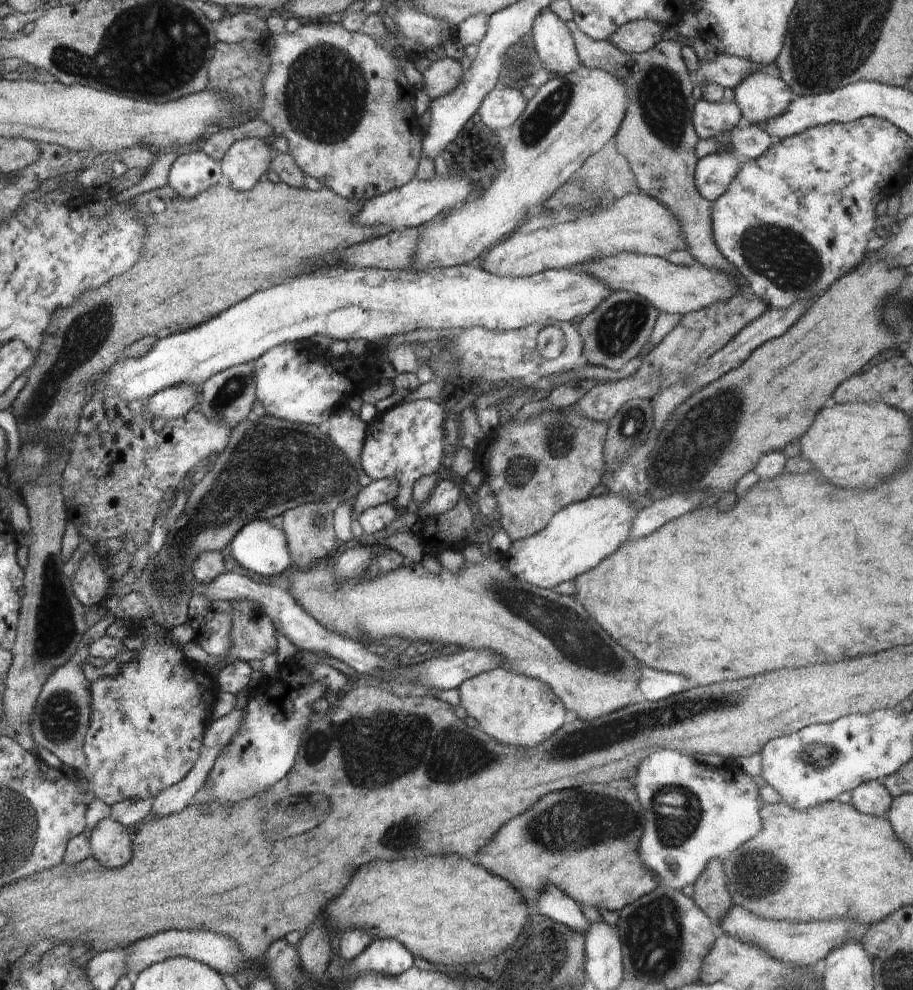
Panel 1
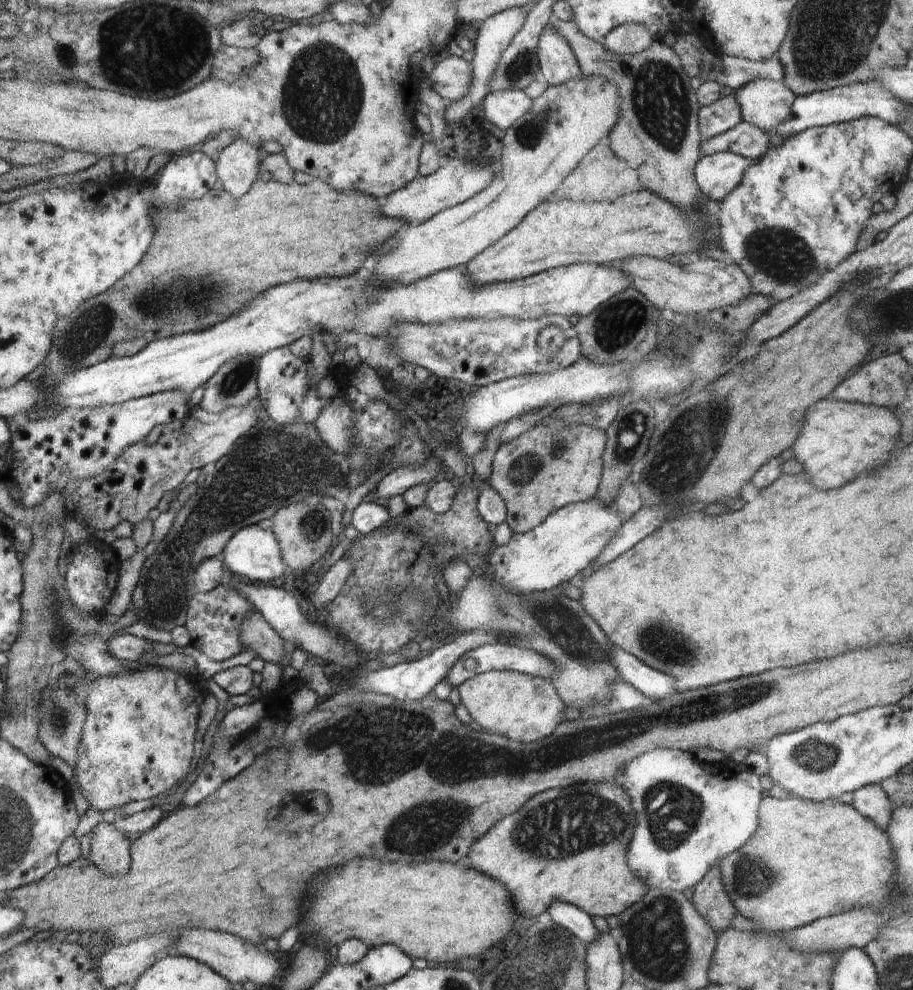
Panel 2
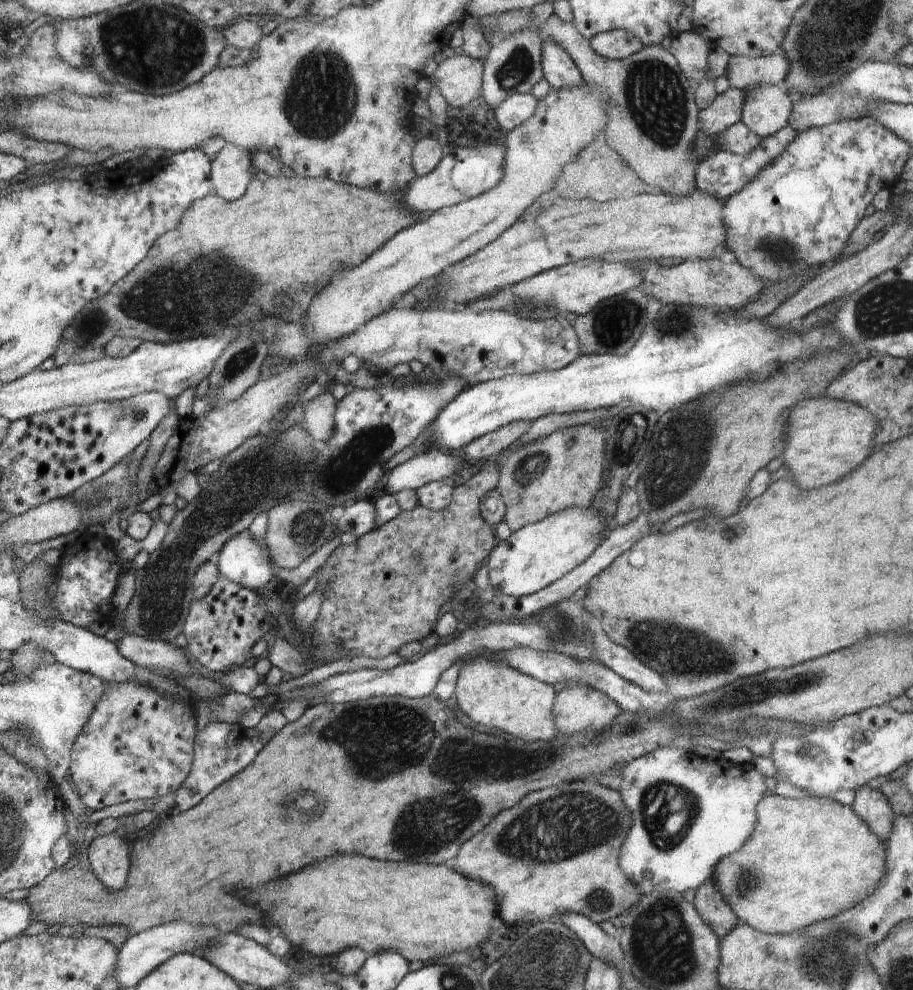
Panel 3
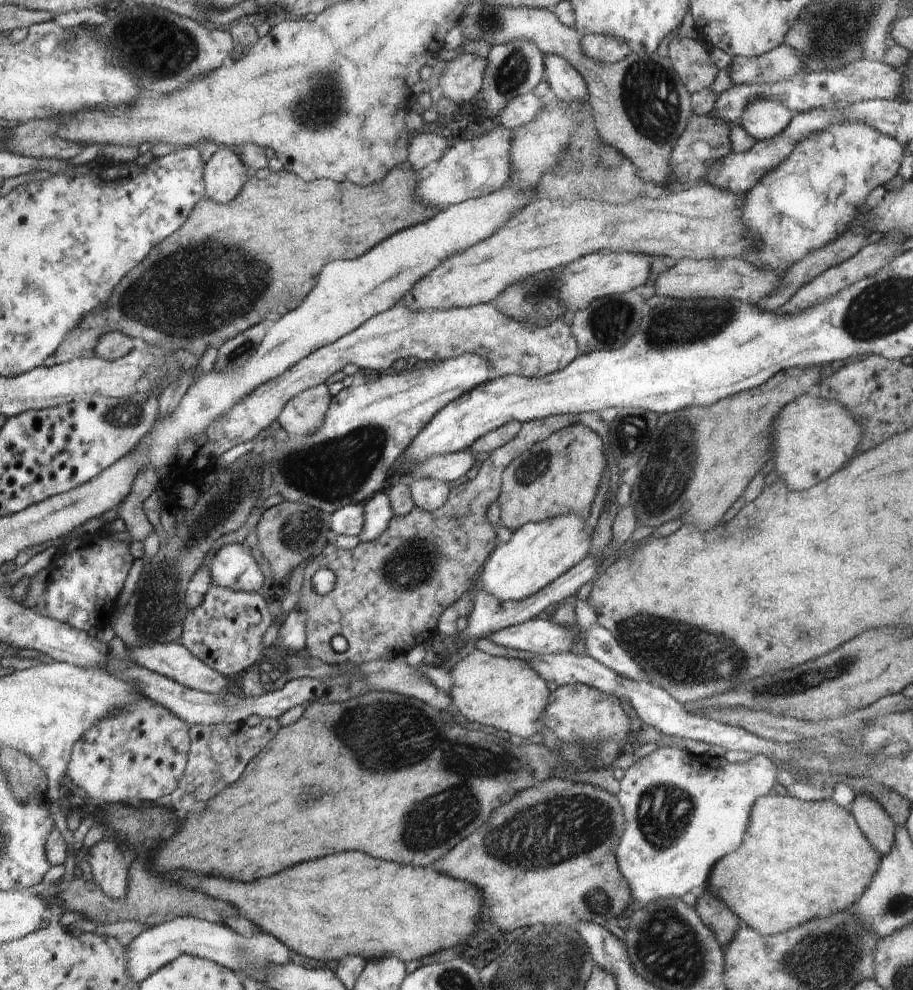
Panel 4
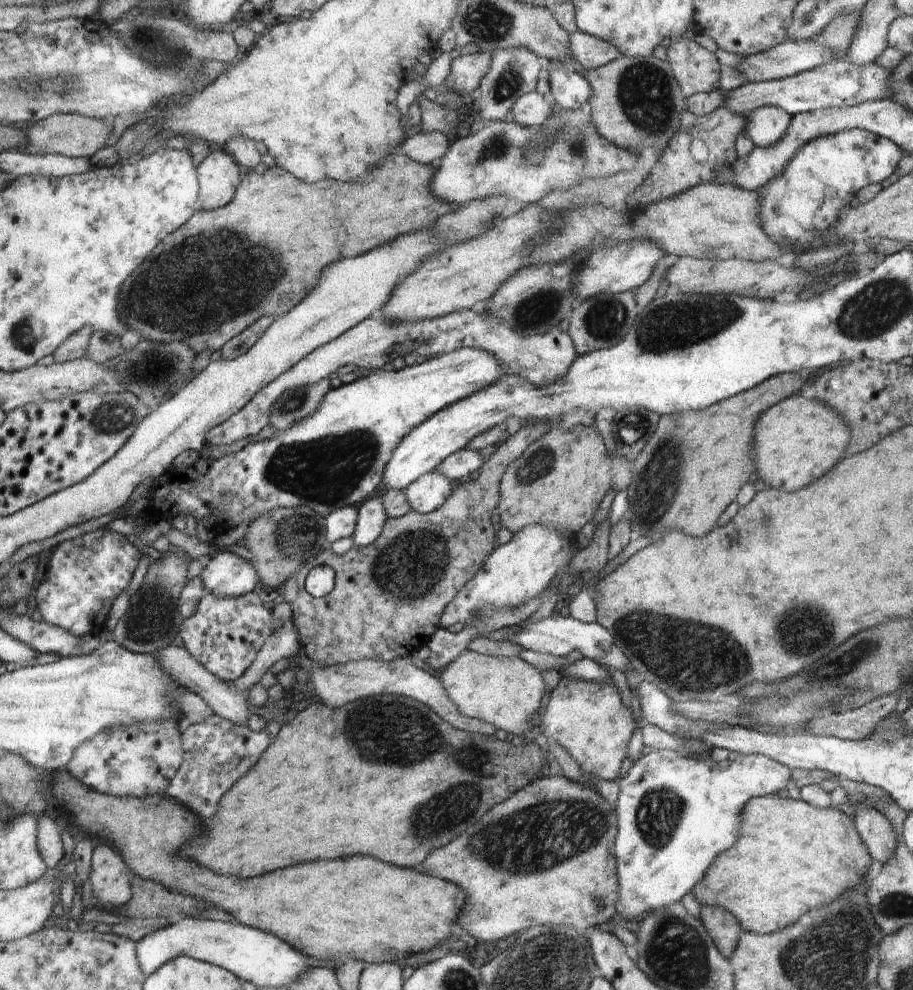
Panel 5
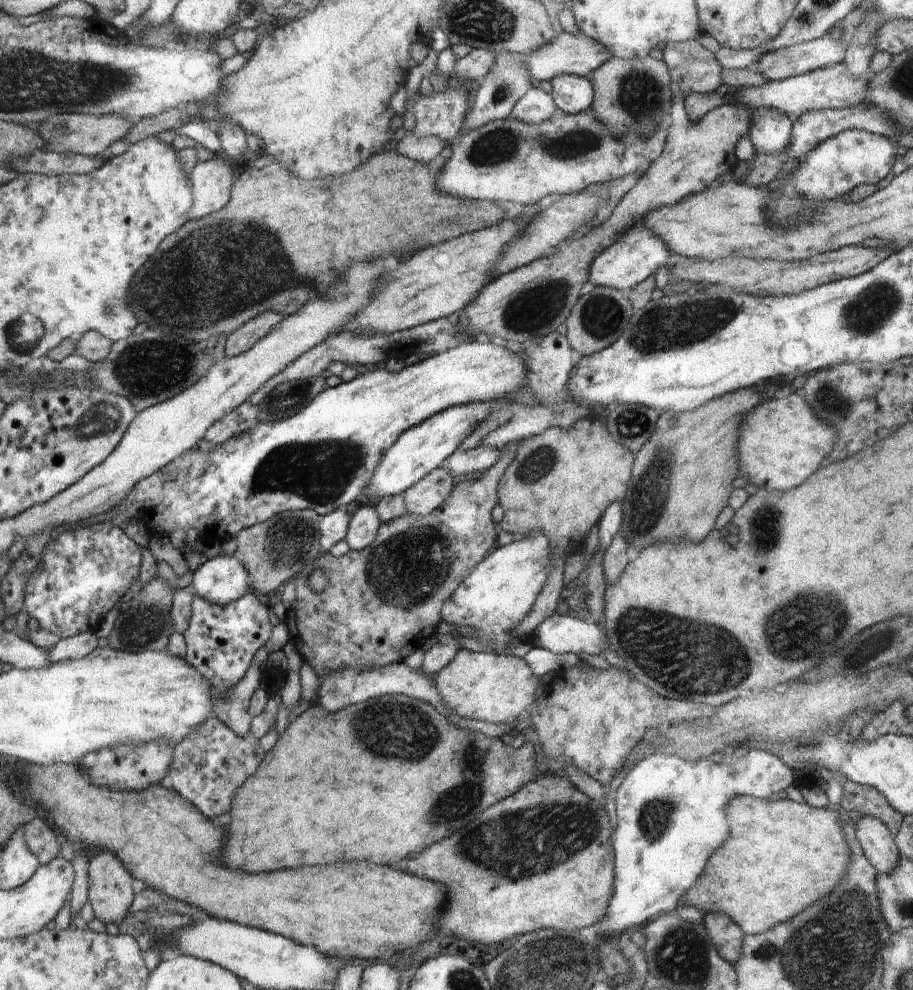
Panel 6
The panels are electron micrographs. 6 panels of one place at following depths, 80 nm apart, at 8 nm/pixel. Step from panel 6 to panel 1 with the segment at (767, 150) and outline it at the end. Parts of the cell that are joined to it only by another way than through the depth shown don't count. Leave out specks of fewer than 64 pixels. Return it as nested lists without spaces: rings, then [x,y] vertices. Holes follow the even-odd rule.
[[[758,70],[745,76],[733,91],[742,120],[752,124],[765,123],[783,113],[795,97],[780,76]]]

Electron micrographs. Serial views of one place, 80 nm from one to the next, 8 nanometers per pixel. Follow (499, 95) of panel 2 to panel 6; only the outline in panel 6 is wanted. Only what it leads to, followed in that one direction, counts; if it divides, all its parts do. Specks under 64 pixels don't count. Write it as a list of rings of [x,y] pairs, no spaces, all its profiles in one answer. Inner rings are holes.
[[[534,86],[516,102],[510,116],[526,123],[538,124],[552,118],[554,110],[556,106],[552,95]]]

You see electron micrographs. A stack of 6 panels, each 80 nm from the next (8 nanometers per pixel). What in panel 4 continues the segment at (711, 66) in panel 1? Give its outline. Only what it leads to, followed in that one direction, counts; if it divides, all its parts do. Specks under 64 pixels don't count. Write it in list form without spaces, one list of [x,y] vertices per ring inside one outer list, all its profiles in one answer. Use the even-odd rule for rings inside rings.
[[[782,44],[759,57],[733,55],[727,70],[734,85],[773,85],[779,80],[791,79],[802,68],[798,53]]]

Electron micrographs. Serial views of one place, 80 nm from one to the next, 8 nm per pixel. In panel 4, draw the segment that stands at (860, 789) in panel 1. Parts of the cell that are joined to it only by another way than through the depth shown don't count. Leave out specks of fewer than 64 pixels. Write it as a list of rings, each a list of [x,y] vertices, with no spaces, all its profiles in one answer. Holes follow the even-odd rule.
[[[858,795],[853,800],[851,813],[854,815],[862,832],[866,835],[866,838],[870,841],[870,844],[874,847],[874,850],[877,850],[880,856],[890,852],[894,844],[897,826],[882,805],[878,804],[878,801],[870,795]]]

